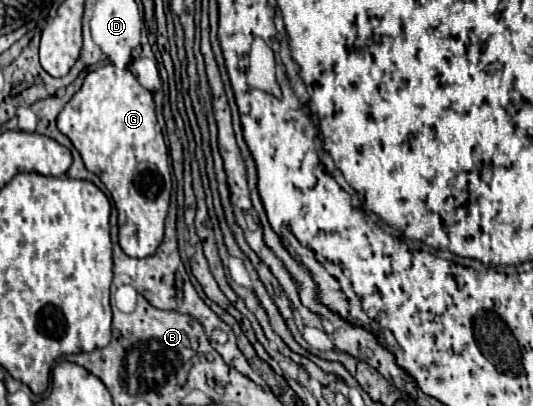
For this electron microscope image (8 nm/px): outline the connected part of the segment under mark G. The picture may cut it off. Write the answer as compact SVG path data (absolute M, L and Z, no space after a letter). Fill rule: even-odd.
M106 64L86 74L82 88L58 114L58 130L70 138L74 148L80 152L86 170L94 172L110 192L118 208L118 240L122 250L132 258L152 256L164 236L164 218L170 204L170 168L168 148L162 130L156 122L152 92L146 90L130 70L114 68Z

